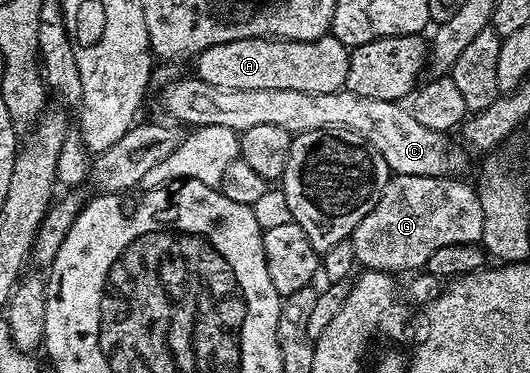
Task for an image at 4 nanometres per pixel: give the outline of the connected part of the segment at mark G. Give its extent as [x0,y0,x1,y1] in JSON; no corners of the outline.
[352,175,484,274]

